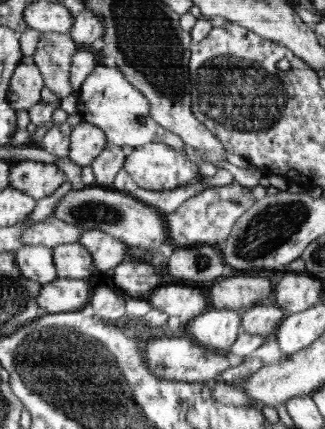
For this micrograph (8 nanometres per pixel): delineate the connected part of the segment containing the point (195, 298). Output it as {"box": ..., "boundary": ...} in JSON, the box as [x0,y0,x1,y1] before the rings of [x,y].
{"box":[148,285,207,325],"boundary":[[[181,285],[161,287],[150,294],[148,300],[153,309],[159,309],[171,317],[173,315],[179,317],[182,325],[200,316],[207,307],[205,295],[199,289],[181,287]]]}

